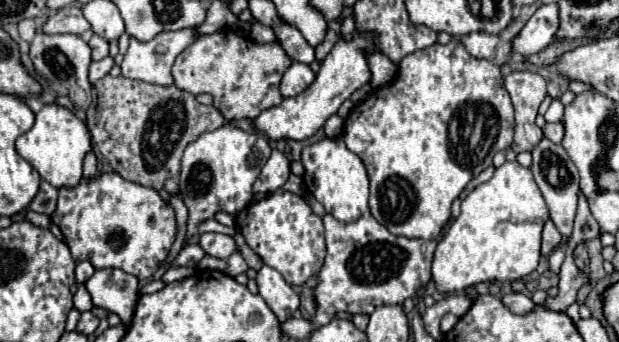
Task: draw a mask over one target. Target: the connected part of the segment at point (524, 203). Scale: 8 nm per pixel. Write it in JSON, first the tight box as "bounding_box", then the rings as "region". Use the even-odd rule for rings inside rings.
{"bounding_box":[432,162,548,292],"region":[[[504,162],[494,170],[492,178],[478,188],[474,188],[466,200],[462,200],[462,214],[454,220],[448,234],[438,242],[432,262],[432,280],[440,292],[460,292],[478,282],[512,282],[528,276],[536,270],[540,262],[540,242],[542,228],[548,222],[548,206],[546,200],[530,172],[530,168],[514,162]]]}

